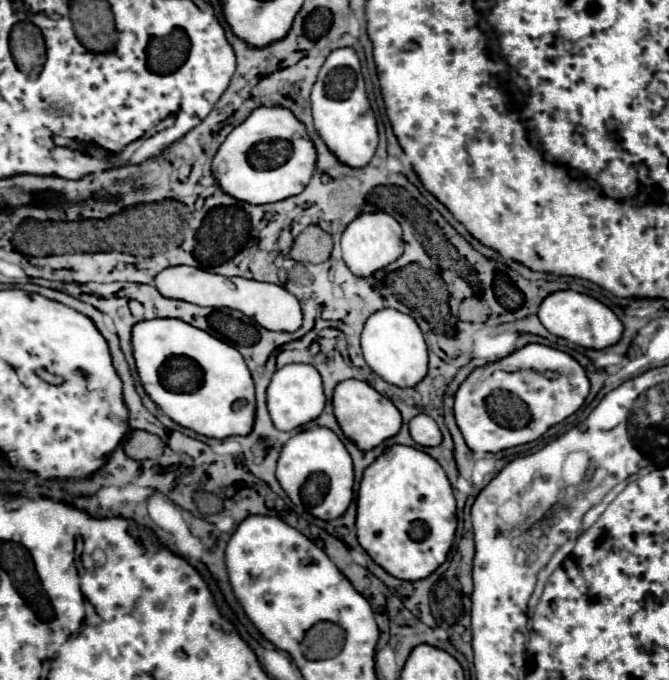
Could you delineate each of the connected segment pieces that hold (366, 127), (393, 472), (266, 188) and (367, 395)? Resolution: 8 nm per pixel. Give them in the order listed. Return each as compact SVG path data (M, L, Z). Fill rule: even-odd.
M338 48L326 58L312 88L312 116L318 134L340 162L350 168L362 168L370 162L378 146L378 126L366 96L360 58L354 48Z
M394 444L366 470L356 500L358 542L388 574L422 580L444 560L456 532L456 500L444 468L426 452Z
M260 106L220 146L212 170L224 192L250 204L280 202L300 194L316 172L318 152L306 126L284 106Z
M354 378L344 380L344 382L340 382L340 386L336 386L334 396L332 396L332 406L334 406L334 416L336 416L344 436L348 440L352 440L360 450L370 450L370 448L378 446L386 438L394 436L402 424L400 412L396 410L396 406L392 402L388 402L388 398L384 398L382 394L372 390L372 386L368 386L368 382L360 382Z

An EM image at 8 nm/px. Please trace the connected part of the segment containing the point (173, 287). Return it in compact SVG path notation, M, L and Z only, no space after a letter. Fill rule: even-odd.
M172 266L162 270L156 276L154 286L164 298L184 300L196 306L238 310L268 330L296 332L302 326L302 310L300 310L298 298L276 284L264 284L264 282L246 280L246 278L224 278L224 276L212 274L200 268L192 268L192 266Z

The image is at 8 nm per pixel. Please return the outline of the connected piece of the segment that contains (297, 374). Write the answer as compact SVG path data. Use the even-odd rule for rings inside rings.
M286 364L280 370L276 370L268 384L266 398L268 398L270 418L278 430L294 430L318 418L326 404L326 396L322 390L322 378L318 370L310 364Z

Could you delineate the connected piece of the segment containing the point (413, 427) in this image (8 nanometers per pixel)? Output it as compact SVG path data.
M416 414L410 422L410 436L420 446L438 446L442 442L442 434L436 426L436 422L428 414Z

